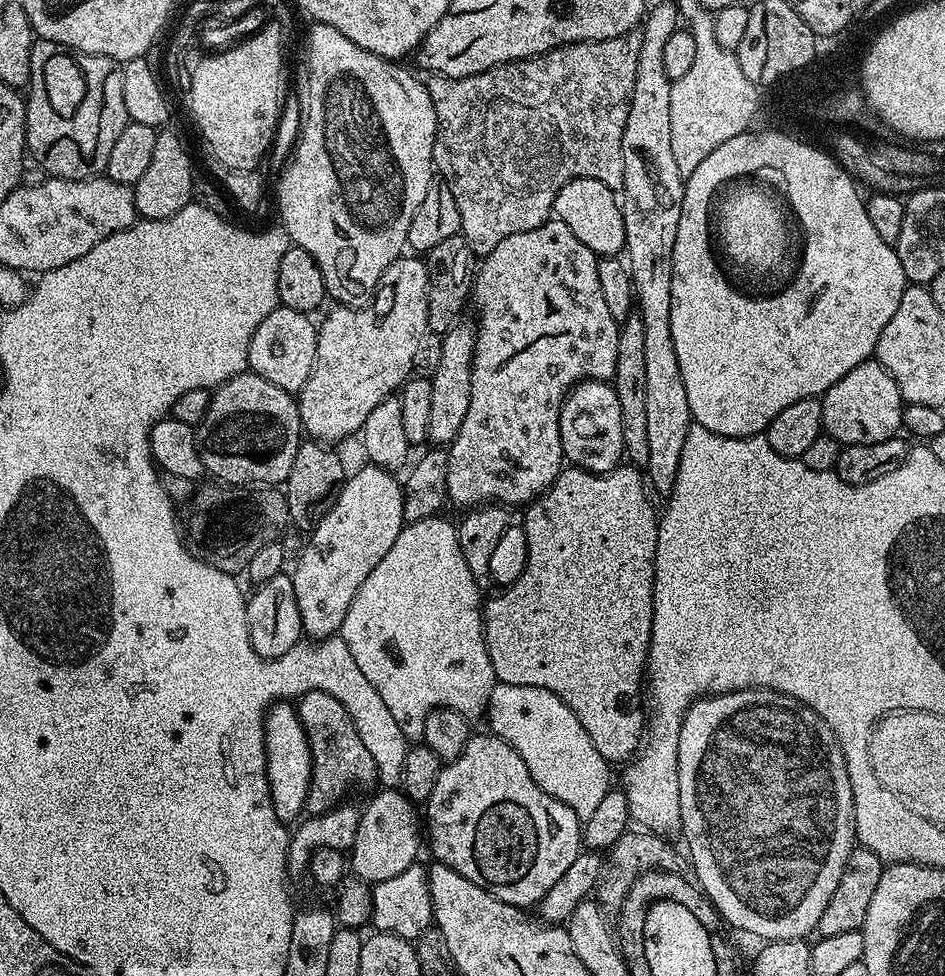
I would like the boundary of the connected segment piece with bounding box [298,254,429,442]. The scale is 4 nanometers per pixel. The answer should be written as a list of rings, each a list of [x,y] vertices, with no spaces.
[[[416,254],[401,255],[400,259],[393,262],[392,265],[389,266],[388,269],[386,269],[384,273],[382,274],[380,283],[377,284],[374,289],[374,304],[375,304],[375,300],[376,300],[376,316],[372,312],[367,312],[369,309],[364,306],[336,306],[336,307],[333,307],[334,309],[333,312],[330,313],[329,316],[325,318],[324,321],[322,322],[319,321],[318,331],[316,333],[316,361],[314,362],[314,366],[312,367],[312,373],[310,374],[310,378],[308,379],[308,381],[306,381],[306,383],[304,383],[303,388],[301,388],[298,393],[298,403],[300,405],[300,426],[301,426],[301,429],[303,429],[305,433],[307,433],[307,435],[308,435],[308,432],[310,435],[312,435],[309,437],[311,437],[313,441],[333,442],[332,440],[344,440],[347,438],[347,436],[354,435],[355,432],[357,435],[357,433],[359,433],[361,429],[363,429],[364,423],[366,422],[366,418],[370,418],[370,410],[374,410],[374,406],[378,406],[379,404],[382,403],[383,400],[389,399],[389,397],[391,397],[393,393],[395,393],[397,389],[399,389],[400,385],[403,384],[404,381],[407,380],[409,376],[413,375],[414,368],[412,368],[412,363],[414,363],[416,360],[416,351],[418,351],[420,348],[420,339],[422,339],[423,336],[427,337],[429,335],[429,331],[428,331],[428,265],[427,263],[425,263],[425,261],[421,259],[419,255],[416,255]]]

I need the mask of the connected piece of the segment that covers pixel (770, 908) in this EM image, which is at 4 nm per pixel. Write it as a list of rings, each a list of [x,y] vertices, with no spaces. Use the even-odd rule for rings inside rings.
[[[746,688],[742,692],[721,692],[696,700],[689,706],[678,734],[678,754],[676,755],[678,774],[678,794],[680,795],[680,826],[682,837],[688,843],[686,855],[696,872],[697,885],[704,887],[703,895],[709,905],[720,911],[720,916],[729,924],[729,929],[740,932],[750,931],[767,942],[774,940],[803,940],[815,929],[830,894],[842,878],[846,858],[852,853],[856,839],[856,819],[854,818],[854,794],[850,786],[850,774],[846,774],[846,758],[838,746],[838,738],[830,726],[810,706],[781,692],[771,692],[769,688]]]

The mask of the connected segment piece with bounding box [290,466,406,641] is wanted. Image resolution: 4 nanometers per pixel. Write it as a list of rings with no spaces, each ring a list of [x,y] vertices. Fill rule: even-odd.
[[[367,466],[361,472],[347,477],[340,486],[334,506],[311,529],[308,545],[300,552],[296,560],[296,569],[290,572],[294,598],[298,602],[300,627],[305,637],[313,641],[325,640],[328,636],[339,633],[342,622],[346,618],[346,610],[350,610],[350,602],[354,602],[354,594],[358,594],[358,586],[366,582],[370,570],[378,566],[382,558],[386,558],[386,550],[394,546],[394,538],[405,526],[404,489],[399,479],[395,480],[391,471],[375,466]]]

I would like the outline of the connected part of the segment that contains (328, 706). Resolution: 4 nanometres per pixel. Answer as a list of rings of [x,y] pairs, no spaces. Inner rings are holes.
[[[322,690],[308,692],[299,697],[295,709],[300,715],[312,755],[310,788],[304,803],[304,812],[308,816],[317,816],[335,808],[355,784],[377,783],[374,758],[370,758],[362,738],[358,738],[358,730],[350,714],[346,714],[346,706],[342,706],[342,702],[334,698],[334,694],[326,694]]]

